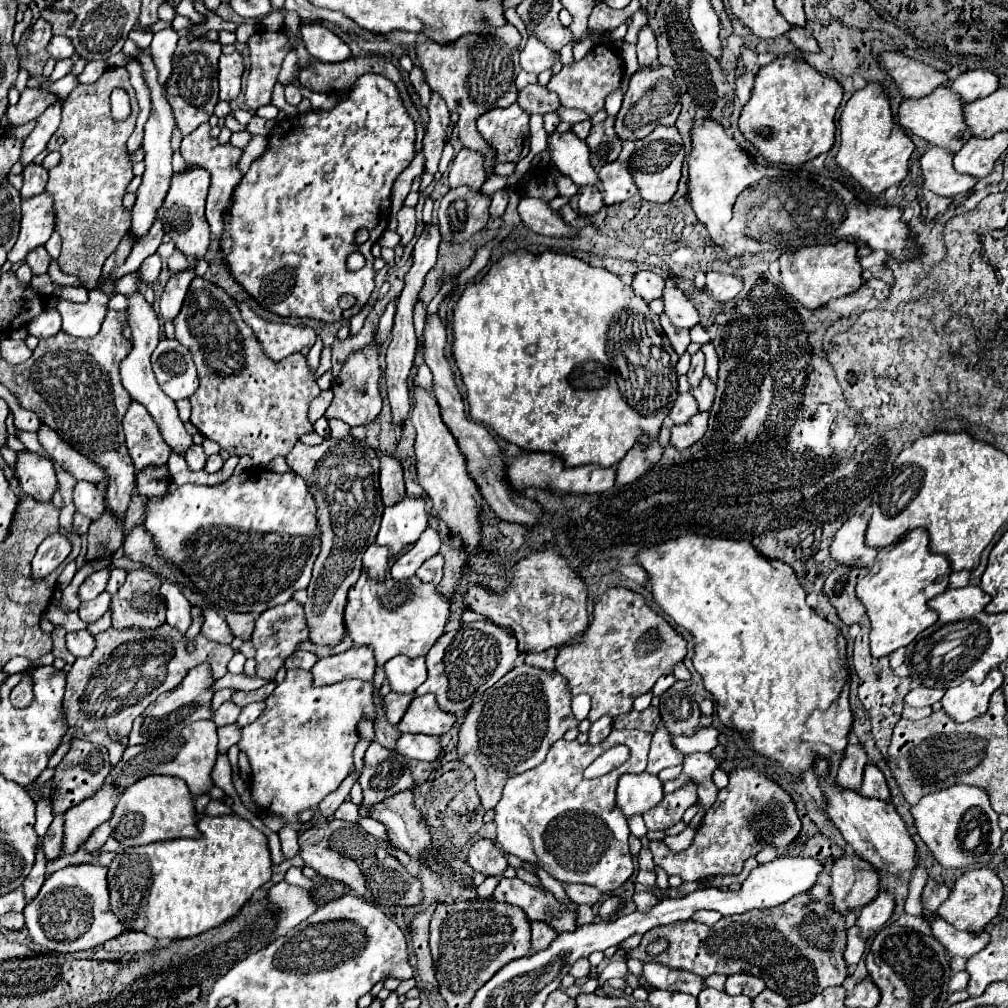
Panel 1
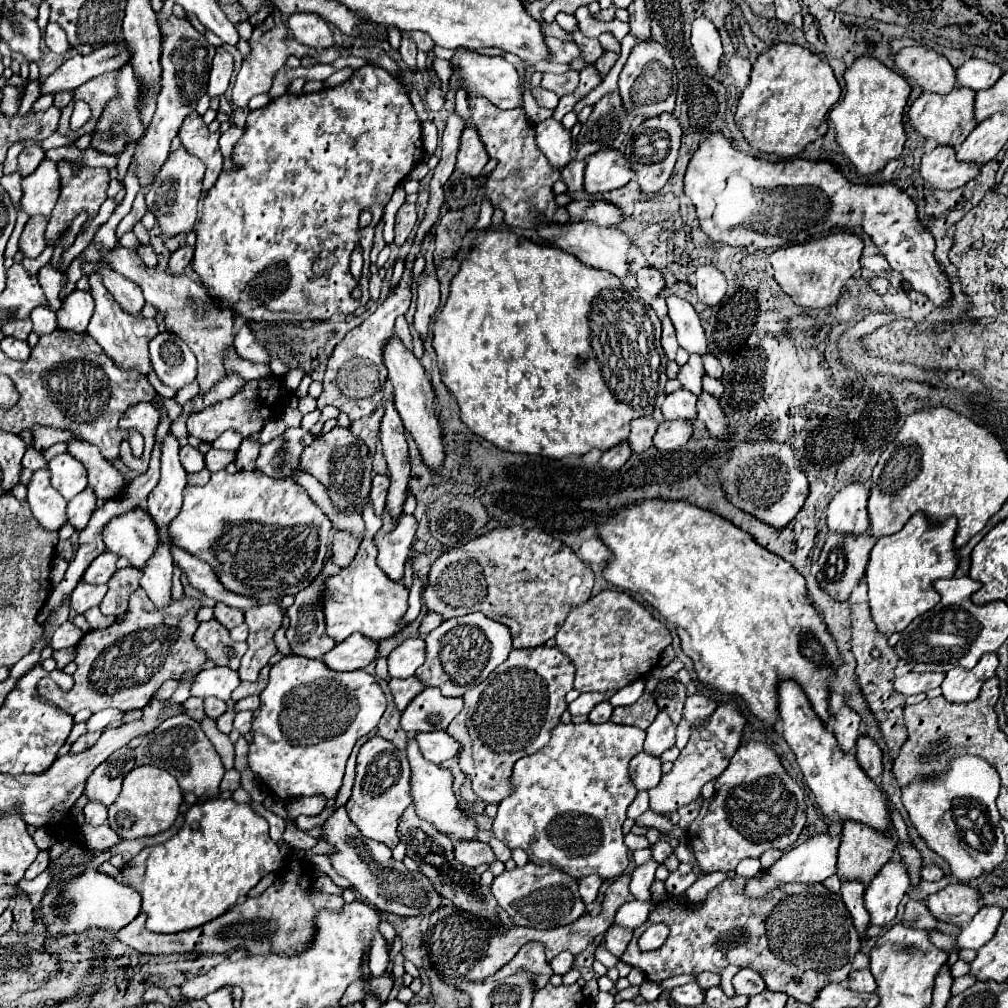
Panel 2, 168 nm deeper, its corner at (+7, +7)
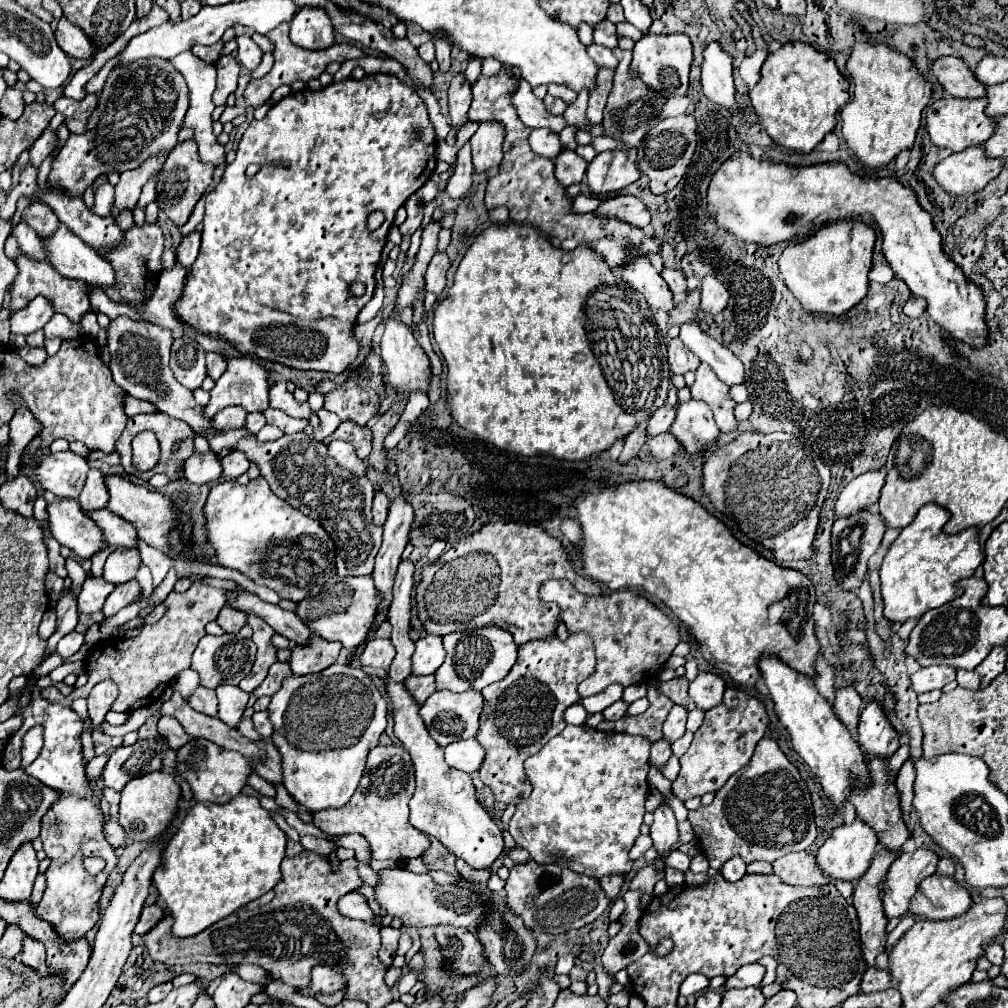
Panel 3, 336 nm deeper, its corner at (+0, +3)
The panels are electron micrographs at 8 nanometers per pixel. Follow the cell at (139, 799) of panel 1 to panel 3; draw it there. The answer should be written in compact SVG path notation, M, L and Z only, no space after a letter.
M156 771L156 773L136 777L122 789L118 823L124 827L126 835L132 841L154 841L172 823L176 815L178 799L180 799L180 785L176 783L176 777L172 773Z

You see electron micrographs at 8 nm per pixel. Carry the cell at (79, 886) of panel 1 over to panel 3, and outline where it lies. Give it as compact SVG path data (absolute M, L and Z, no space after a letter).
M150 905L150 907L144 907L142 909L142 915L140 915L140 921L136 925L136 933L138 935L146 935L148 931L152 931L152 927L164 917L164 909L158 907L158 905Z

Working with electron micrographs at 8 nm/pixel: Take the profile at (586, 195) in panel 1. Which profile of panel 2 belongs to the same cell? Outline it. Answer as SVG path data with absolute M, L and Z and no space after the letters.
M571 161L565 169L561 169L561 179L565 181L569 193L583 191L583 175L585 175L585 161Z

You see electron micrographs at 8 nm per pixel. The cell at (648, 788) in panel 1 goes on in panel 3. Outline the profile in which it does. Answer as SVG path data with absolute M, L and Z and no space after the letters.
M662 737L660 741L654 741L652 743L652 751L650 751L650 761L652 761L652 765L656 767L656 769L660 769L666 761L668 761L668 757L672 755L672 751L670 751L670 743Z

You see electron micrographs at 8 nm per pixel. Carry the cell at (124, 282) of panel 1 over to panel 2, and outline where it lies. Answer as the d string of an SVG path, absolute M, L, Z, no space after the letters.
M75 289L61 305L57 315L57 327L69 329L69 331L87 331L89 319L95 311L95 301L91 297L91 291L79 291Z

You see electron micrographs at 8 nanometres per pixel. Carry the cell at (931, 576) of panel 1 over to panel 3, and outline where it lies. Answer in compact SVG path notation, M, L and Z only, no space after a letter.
M936 503L924 505L916 519L902 529L900 537L890 545L882 567L882 597L884 617L892 623L904 623L908 619L920 619L926 611L936 609L958 597L956 583L972 577L984 561L984 551L978 543L978 529L970 527L956 535L946 535L942 527L950 519L950 513Z

